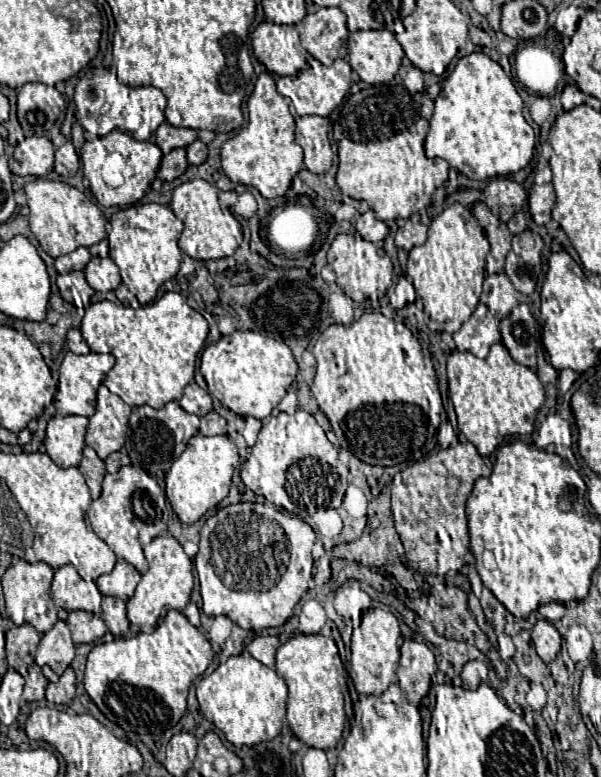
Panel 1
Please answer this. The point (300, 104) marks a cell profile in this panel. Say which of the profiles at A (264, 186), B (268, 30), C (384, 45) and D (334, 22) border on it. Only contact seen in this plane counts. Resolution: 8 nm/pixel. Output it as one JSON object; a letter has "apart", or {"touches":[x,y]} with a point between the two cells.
{"A":{"touches":[284,97]},"B":{"touches":[296,72]},"C":{"touches":[350,65]},"D":{"touches":[322,63]}}

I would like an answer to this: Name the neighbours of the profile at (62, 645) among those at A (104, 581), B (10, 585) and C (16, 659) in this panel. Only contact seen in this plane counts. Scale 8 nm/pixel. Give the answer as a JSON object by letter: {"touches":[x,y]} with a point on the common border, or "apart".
{"A":"apart","B":{"touches":[51,627]},"C":{"touches":[36,648]}}

